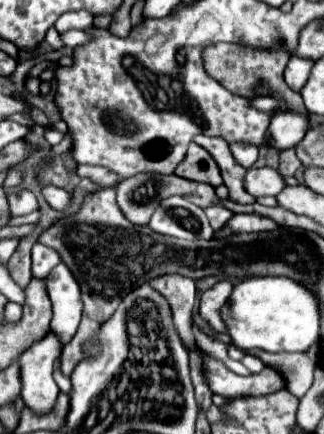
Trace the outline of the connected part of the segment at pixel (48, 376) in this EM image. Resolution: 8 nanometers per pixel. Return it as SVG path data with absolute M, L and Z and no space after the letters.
M53 330L23 352L21 398L35 416L49 414L57 402L59 386L53 380L53 364L59 358L59 354L61 340L53 334Z

